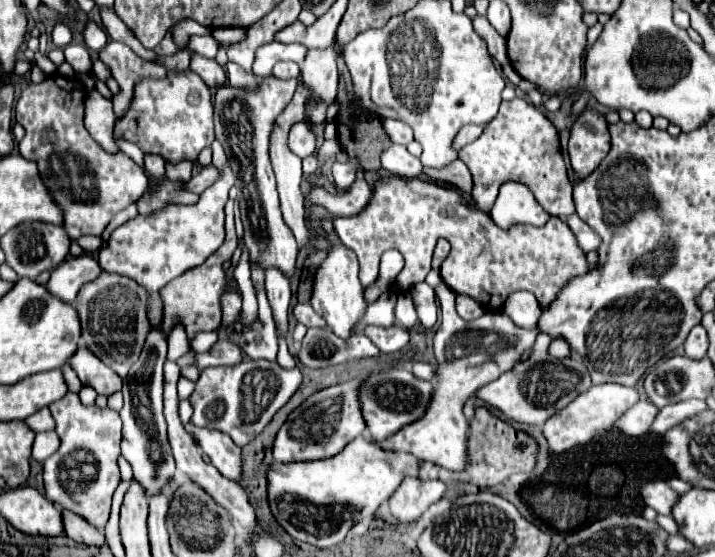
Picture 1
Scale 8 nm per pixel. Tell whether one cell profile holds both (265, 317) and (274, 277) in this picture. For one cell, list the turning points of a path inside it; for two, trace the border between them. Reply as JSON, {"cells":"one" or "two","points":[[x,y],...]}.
{"cells":"two","points":[[264,269],[267,298],[269,299],[269,304],[271,305],[271,308],[273,310],[273,317],[276,321],[277,327]]}

